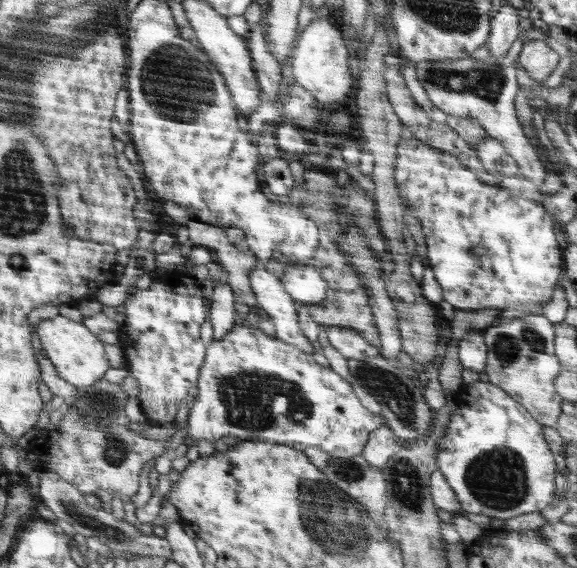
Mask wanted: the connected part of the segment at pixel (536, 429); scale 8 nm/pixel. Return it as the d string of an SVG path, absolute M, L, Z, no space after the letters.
M479 380L463 384L453 398L458 409L454 409L448 431L440 441L437 463L462 502L464 514L477 513L507 520L550 507L556 493L554 473L557 469L541 423L534 420L507 391L490 382Z

